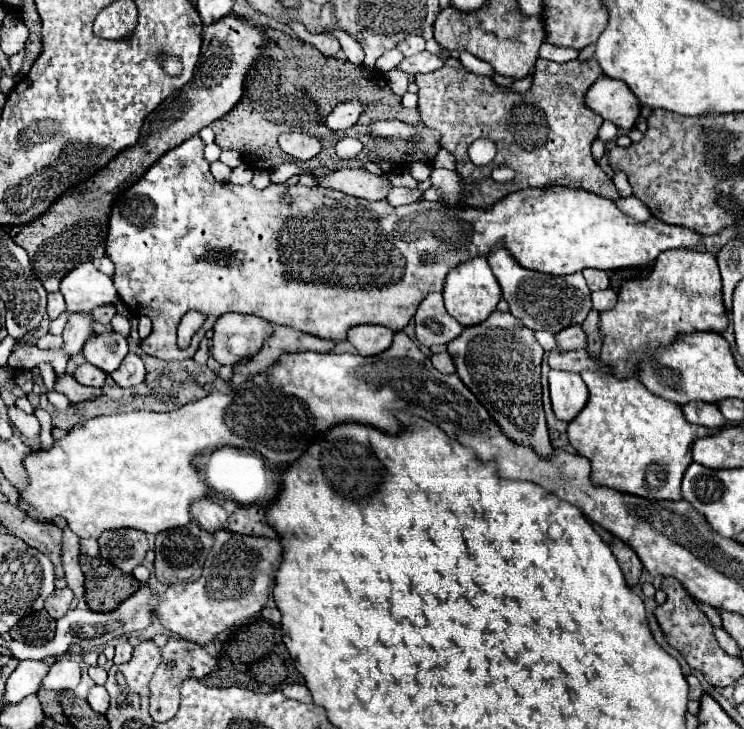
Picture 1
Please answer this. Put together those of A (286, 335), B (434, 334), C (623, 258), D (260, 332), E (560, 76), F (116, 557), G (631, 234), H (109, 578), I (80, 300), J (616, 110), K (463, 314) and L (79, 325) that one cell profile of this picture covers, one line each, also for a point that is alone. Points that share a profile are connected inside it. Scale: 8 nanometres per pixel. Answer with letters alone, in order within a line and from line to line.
A
B
C G
D
E
F
H
I
J
K
L

